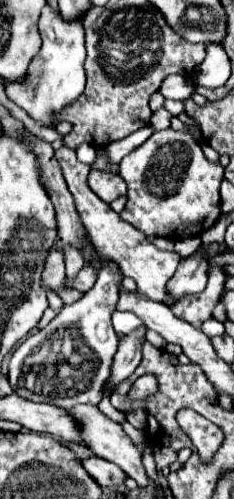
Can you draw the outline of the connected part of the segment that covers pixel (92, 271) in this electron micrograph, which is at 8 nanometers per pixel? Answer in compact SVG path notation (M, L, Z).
M88 264L80 270L80 274L74 280L66 280L68 288L76 288L80 292L88 292L94 286L94 282L96 282L96 268L92 268Z

